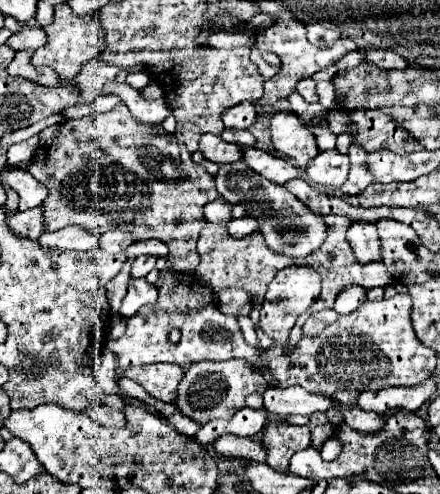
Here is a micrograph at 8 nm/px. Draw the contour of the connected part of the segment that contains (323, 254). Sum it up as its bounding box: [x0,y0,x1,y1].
[302,216,392,300]

